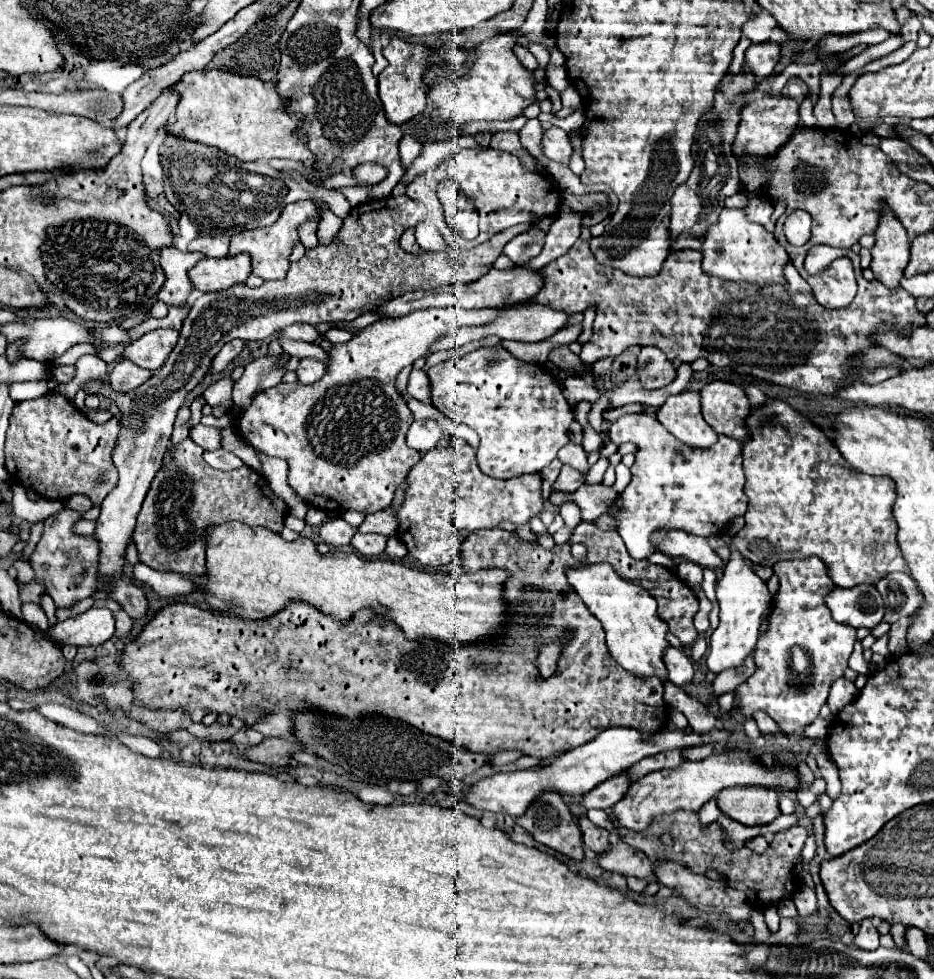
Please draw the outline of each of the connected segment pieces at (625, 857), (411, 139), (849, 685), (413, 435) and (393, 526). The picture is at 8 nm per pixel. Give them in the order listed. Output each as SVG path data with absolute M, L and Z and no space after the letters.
M619 842L611 846L605 854L601 854L599 864L603 870L609 870L609 872L635 876L635 878L649 878L647 882L657 882L653 874L653 862L649 860L649 856L643 854L641 850L631 848L625 842Z
M405 134L401 138L401 142L399 142L399 156L401 156L401 164L403 164L405 170L415 162L415 158L421 154L421 150L423 150L423 142L419 142L415 136Z
M839 678L831 686L831 694L829 694L827 706L831 708L833 714L837 714L843 706L847 706L849 702L853 702L853 698L857 698L857 694L859 694L859 690L855 688L853 682L849 682L847 678Z
M415 420L407 432L407 446L417 452L427 452L437 446L443 430L435 420Z
M381 510L375 514L367 514L359 532L375 532L383 536L393 536L397 532L397 520L391 510Z

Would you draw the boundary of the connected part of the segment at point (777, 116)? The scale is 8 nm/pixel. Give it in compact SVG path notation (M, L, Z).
M763 96L741 108L741 122L737 128L737 138L733 142L733 152L737 156L771 156L775 150L789 140L799 122L799 104L787 96Z

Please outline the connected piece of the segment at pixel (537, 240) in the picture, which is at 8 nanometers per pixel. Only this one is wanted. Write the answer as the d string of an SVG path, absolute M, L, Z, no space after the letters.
M531 226L525 234L519 234L517 238L513 238L507 246L505 246L505 254L515 262L515 264L523 264L529 258L537 256L543 250L545 244L545 232L539 226Z

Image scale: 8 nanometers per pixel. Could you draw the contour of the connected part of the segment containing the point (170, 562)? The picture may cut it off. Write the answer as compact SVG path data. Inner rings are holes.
M185 438L175 452L171 448L165 454L163 468L157 472L143 508L137 516L133 532L139 562L165 572L177 574L205 574L205 542L201 534L207 526L239 520L249 526L263 526L273 532L281 532L283 518L287 516L287 504L279 500L265 476L257 474L249 466L219 472L203 459L204 450L191 438ZM201 480L201 482L189 482Z

